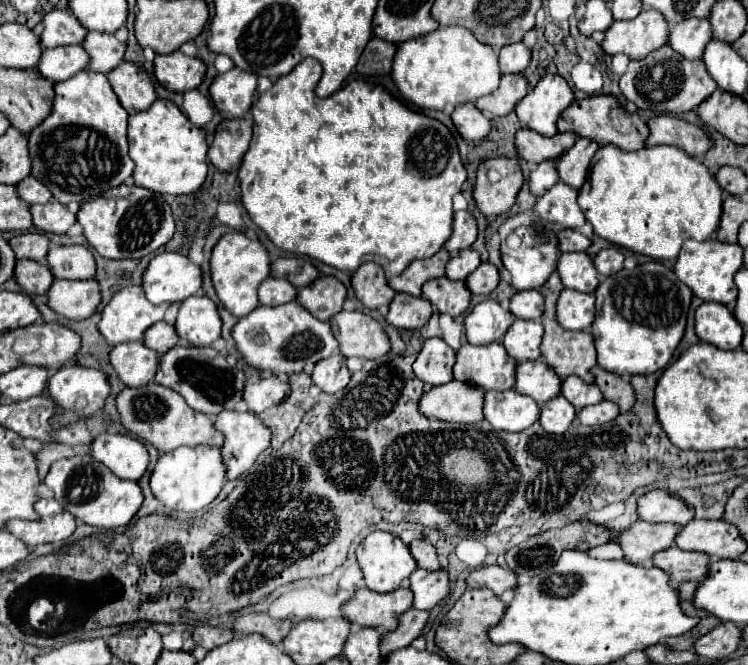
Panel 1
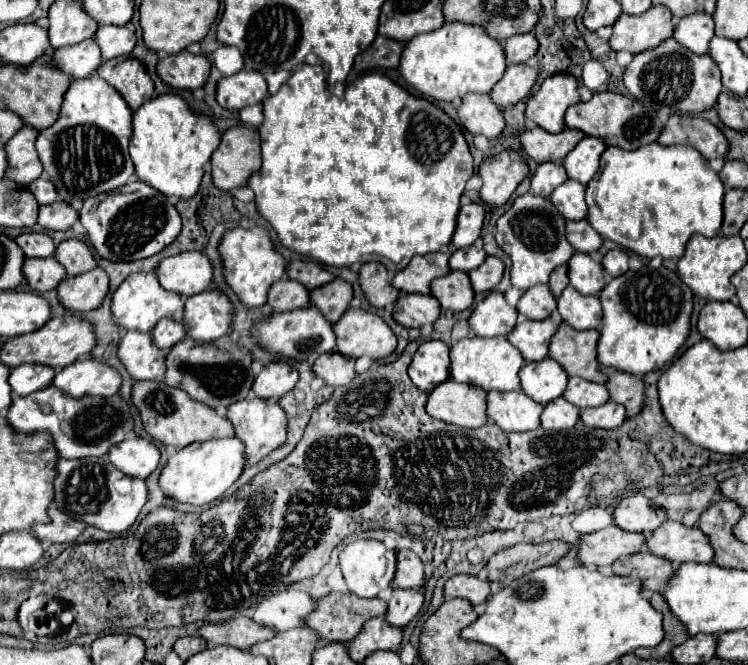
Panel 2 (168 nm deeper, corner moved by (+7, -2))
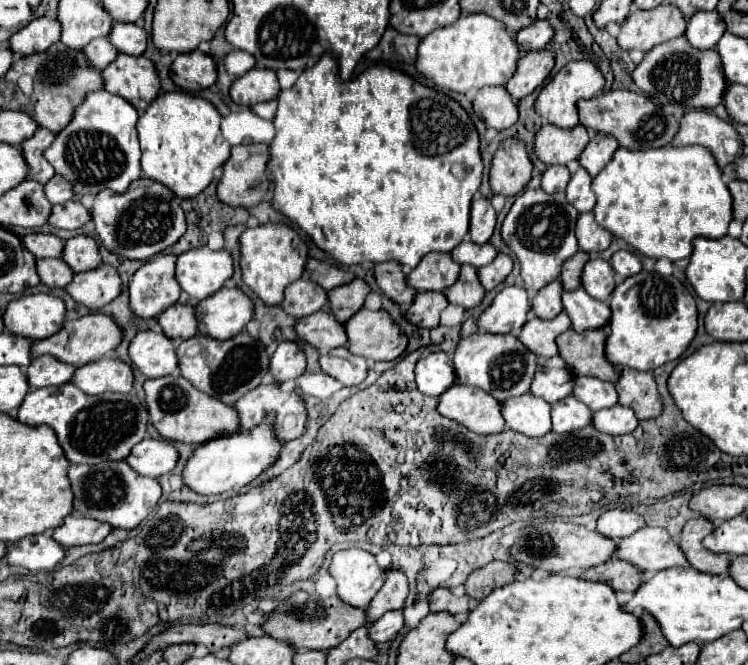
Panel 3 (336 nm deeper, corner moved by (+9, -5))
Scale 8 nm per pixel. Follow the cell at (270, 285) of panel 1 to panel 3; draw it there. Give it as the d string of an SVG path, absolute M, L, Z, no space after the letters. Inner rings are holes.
M302 277L286 287L282 309L292 317L308 317L316 311L320 311L328 303L328 295L324 287L318 287L318 283Z

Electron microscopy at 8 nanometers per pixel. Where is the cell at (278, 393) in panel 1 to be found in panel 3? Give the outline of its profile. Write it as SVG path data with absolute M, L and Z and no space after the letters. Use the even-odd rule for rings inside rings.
M282 341L270 359L270 371L278 383L294 381L306 369L306 355L294 341Z

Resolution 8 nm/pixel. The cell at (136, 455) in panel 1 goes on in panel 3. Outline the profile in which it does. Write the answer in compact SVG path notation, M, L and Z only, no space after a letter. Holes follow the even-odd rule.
M144 439L132 449L126 461L136 473L156 479L176 467L178 449L166 439Z

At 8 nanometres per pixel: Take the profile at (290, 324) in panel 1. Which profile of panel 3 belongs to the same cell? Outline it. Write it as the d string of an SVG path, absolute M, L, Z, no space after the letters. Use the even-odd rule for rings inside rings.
M316 311L296 323L296 333L302 341L310 343L320 351L330 351L346 345L348 335L344 325L330 311Z

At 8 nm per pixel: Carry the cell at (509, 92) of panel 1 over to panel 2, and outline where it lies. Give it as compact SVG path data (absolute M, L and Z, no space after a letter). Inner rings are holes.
M530 64L508 66L502 80L498 80L496 88L492 88L492 92L490 92L492 102L496 102L496 106L500 110L506 110L508 106L518 104L520 100L524 100L530 94L530 90L538 78L538 72L540 72L540 68L530 66Z

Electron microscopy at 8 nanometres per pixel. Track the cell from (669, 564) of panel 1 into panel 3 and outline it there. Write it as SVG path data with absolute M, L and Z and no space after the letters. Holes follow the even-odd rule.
M612 559L612 561L606 561L606 563L598 565L598 567L584 569L580 579L608 583L614 591L634 593L640 587L640 583L642 583L642 575L644 573L638 571L634 565L630 565L628 561Z

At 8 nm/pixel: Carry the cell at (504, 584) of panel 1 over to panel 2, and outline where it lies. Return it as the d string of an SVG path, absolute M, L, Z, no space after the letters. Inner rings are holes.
M466 574L452 576L444 584L444 596L448 600L450 598L466 598L476 606L490 596L490 580L480 580L478 576L466 576Z

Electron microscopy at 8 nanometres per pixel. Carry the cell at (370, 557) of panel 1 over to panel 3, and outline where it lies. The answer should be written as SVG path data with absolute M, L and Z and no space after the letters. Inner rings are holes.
M356 547L334 553L330 575L336 579L342 603L358 609L366 609L384 585L384 571L378 567L374 555Z

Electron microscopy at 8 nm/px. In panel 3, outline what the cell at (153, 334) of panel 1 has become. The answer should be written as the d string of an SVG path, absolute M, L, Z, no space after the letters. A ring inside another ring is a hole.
M176 303L168 307L158 317L158 323L162 331L174 341L190 339L198 333L198 319L196 319L196 309L192 303Z

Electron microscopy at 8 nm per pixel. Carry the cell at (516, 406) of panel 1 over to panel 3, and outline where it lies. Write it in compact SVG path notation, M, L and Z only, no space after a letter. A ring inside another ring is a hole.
M532 393L504 401L502 415L510 429L526 437L542 437L552 431L550 403L534 397Z

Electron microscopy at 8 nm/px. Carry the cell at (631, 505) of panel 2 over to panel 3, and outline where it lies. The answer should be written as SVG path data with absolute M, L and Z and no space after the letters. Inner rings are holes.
M610 509L604 515L600 515L596 523L596 531L612 541L628 537L636 533L644 525L644 519L638 513L624 511L624 509Z

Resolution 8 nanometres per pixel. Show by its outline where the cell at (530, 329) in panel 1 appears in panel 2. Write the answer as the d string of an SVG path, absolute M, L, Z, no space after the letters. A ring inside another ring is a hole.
M552 318L546 320L524 320L516 324L516 328L506 336L508 342L520 350L526 362L544 360L548 354L548 344L552 334L556 332L556 322Z

